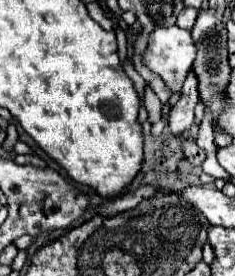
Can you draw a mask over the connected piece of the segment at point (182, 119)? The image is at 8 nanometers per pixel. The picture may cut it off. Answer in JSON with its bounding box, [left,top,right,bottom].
[168,68,200,134]

